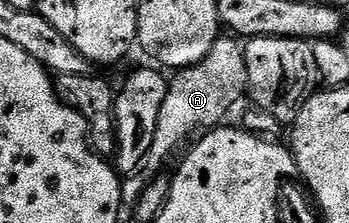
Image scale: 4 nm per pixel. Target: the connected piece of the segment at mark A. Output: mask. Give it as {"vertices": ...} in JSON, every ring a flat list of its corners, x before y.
{"vertices":[[233,36,218,37,203,62,182,68,174,76,170,79,167,96,159,110,152,148,143,156,143,162,122,181,121,197,124,203,135,204,139,201,150,181,162,173,160,171,173,151,197,130,209,130,220,125,227,110,241,96,244,97,249,81,244,45]]}

